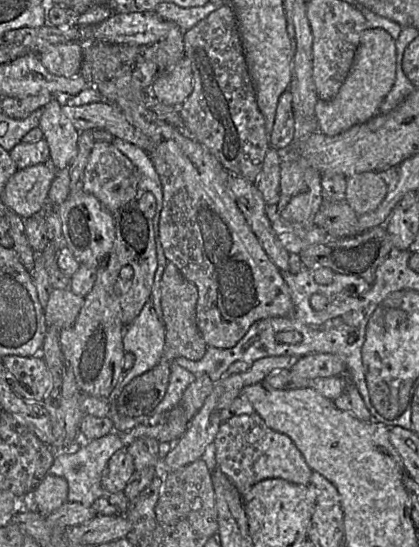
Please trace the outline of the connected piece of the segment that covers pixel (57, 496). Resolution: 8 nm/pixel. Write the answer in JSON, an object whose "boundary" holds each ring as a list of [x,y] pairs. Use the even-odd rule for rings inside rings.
{"boundary":[[[48,474],[31,492],[37,511],[47,515],[68,502],[68,482],[56,475]]]}

